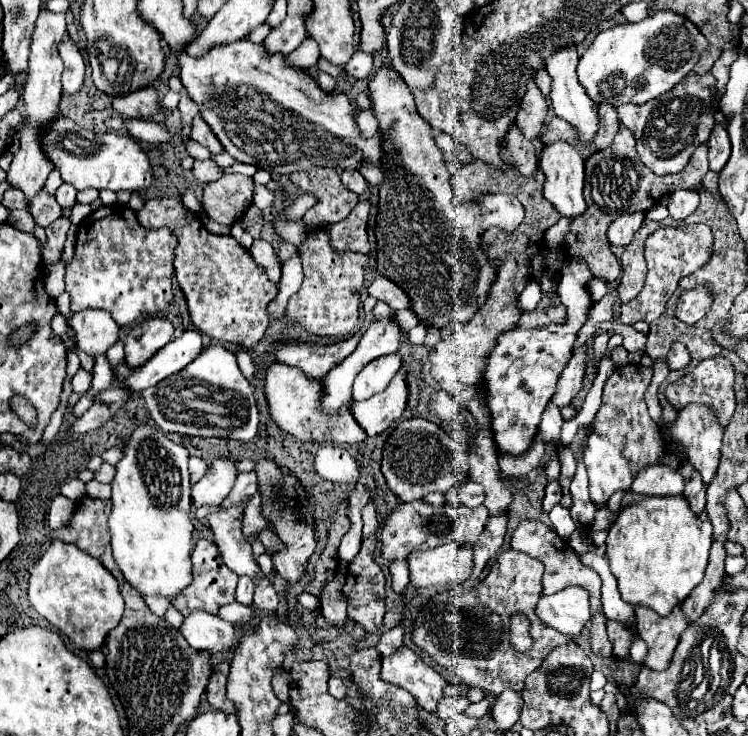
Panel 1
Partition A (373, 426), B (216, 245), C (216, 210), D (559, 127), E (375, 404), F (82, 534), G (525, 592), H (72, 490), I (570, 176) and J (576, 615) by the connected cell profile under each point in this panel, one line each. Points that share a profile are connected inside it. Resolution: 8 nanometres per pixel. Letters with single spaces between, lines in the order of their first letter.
A E
B
C
D
F
G
H
I
J

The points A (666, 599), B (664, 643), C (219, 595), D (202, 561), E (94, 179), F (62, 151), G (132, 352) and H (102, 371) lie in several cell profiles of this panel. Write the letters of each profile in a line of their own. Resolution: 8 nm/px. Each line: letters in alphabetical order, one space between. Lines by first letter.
A
B
C D
E F
G
H

